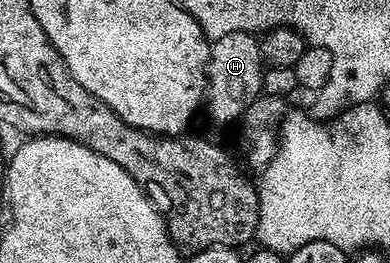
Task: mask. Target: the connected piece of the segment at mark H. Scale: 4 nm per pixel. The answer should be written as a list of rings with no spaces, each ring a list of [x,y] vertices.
[[[231,32],[231,36],[216,39],[209,48],[209,68],[205,83],[206,100],[203,104],[204,113],[209,113],[209,118],[213,122],[236,123],[247,106],[262,93],[262,73],[261,44],[254,35],[247,32]]]

